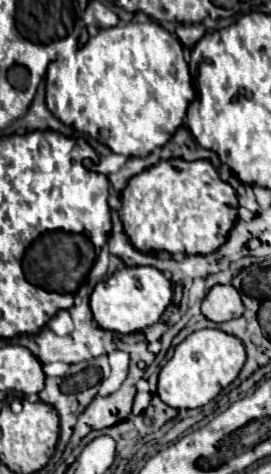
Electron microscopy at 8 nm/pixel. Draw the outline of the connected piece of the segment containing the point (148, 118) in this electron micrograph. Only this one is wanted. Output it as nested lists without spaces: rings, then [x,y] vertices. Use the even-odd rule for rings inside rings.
[[[128,23],[128,25],[116,25],[112,29],[102,29],[98,35],[90,37],[90,41],[82,49],[78,48],[77,41],[60,41],[58,49],[54,47],[50,55],[52,55],[52,61],[46,59],[46,73],[42,77],[46,83],[46,104],[48,109],[64,125],[70,125],[76,131],[98,139],[100,143],[108,145],[114,153],[120,153],[120,155],[126,155],[126,157],[146,157],[156,147],[166,145],[172,139],[174,131],[182,125],[182,119],[186,115],[186,107],[194,99],[194,87],[192,87],[190,73],[188,73],[188,63],[184,61],[184,47],[180,45],[178,37],[170,35],[168,31],[164,31],[158,23]]]

